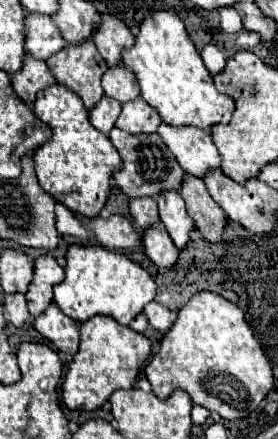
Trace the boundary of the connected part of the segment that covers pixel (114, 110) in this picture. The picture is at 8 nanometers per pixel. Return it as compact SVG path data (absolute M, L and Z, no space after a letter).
M104 96L98 106L94 106L90 110L90 122L94 128L98 128L102 134L108 134L112 128L114 128L114 122L116 118L120 116L120 110L122 110L122 104L116 102L114 98L108 98Z

